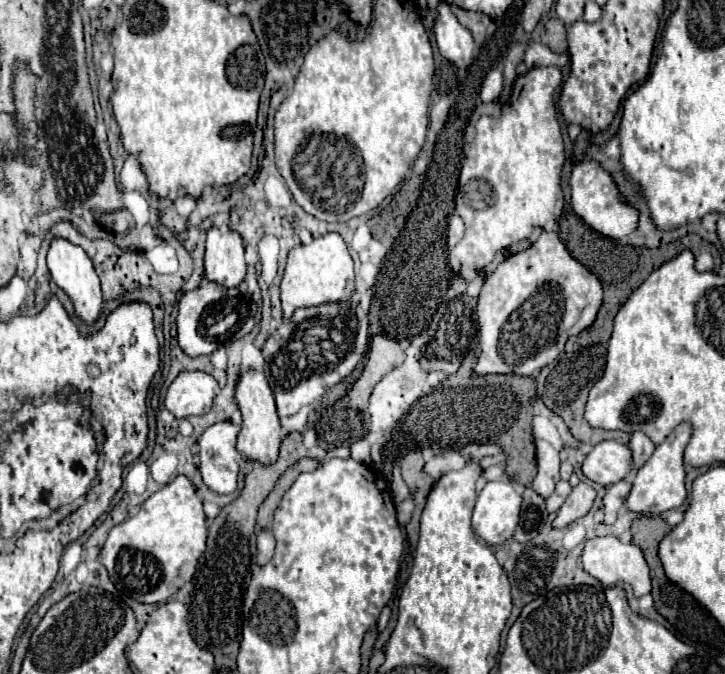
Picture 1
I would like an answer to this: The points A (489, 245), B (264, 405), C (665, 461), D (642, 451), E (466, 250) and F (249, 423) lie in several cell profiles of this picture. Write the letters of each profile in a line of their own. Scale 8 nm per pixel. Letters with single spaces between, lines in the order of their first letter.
A E
B F
C
D

